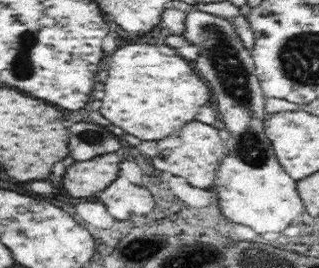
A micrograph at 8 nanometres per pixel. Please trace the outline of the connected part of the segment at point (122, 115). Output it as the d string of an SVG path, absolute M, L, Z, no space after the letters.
M136 43L118 49L108 59L108 77L104 81L100 113L112 125L142 141L160 141L194 121L198 109L208 101L208 87L182 57L164 55L156 45Z

